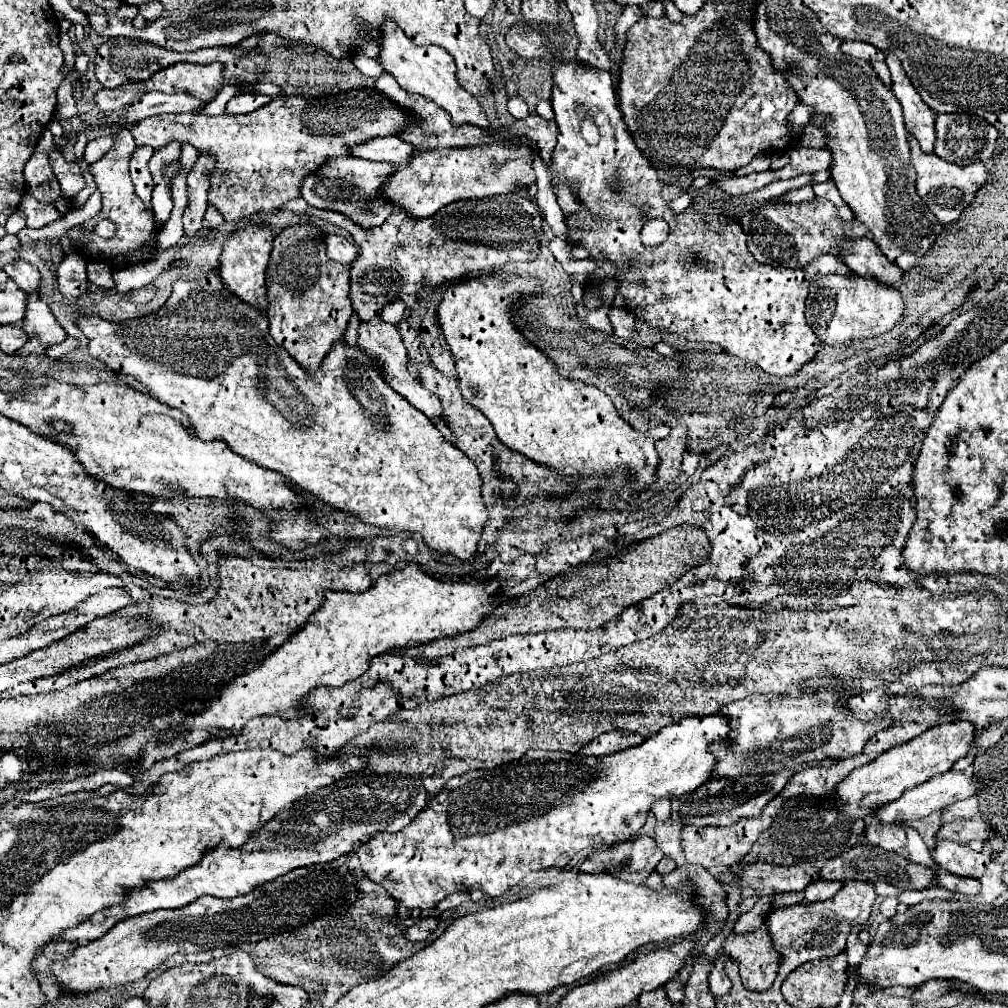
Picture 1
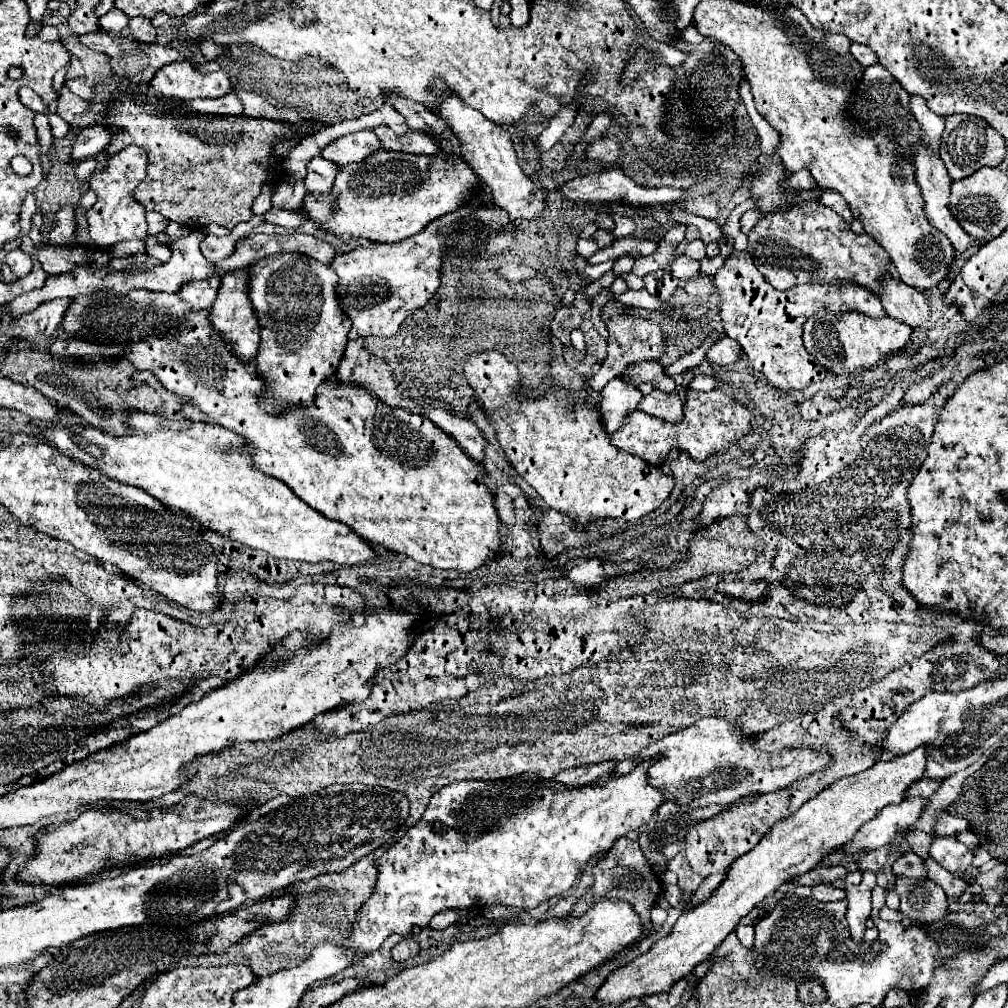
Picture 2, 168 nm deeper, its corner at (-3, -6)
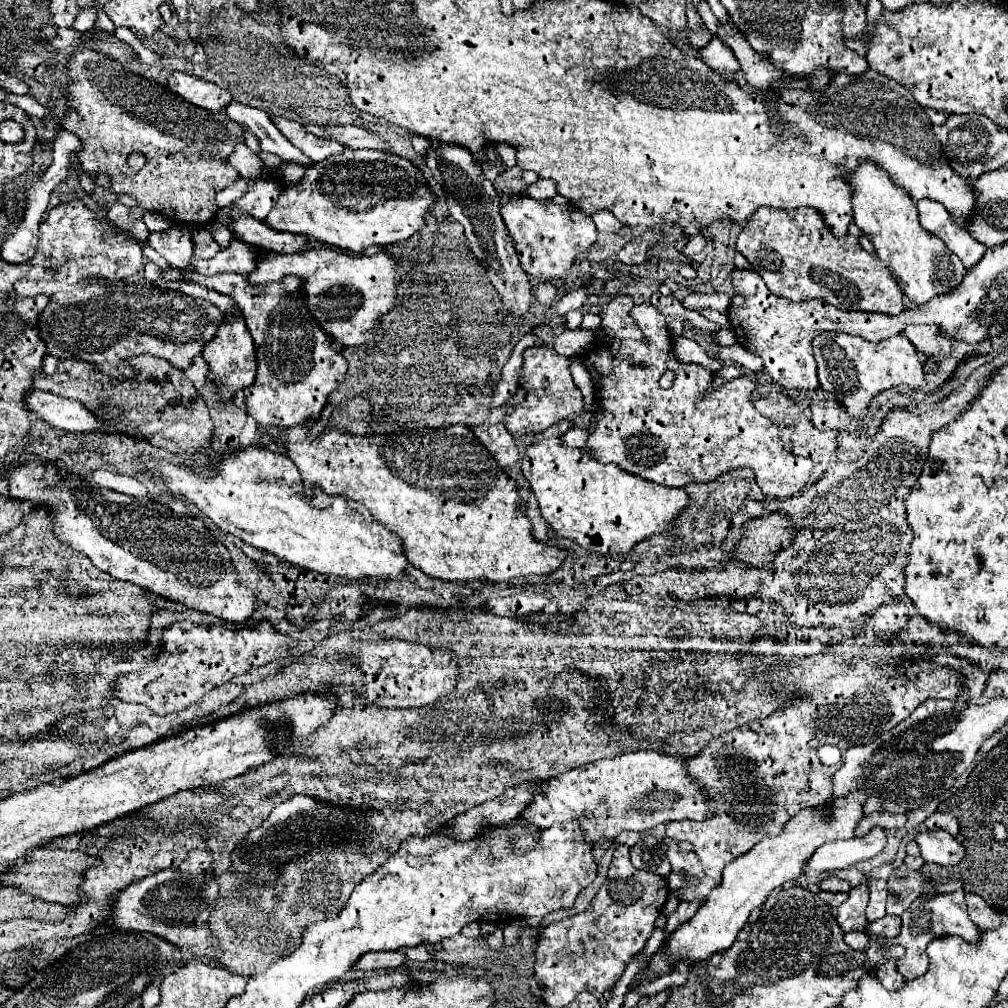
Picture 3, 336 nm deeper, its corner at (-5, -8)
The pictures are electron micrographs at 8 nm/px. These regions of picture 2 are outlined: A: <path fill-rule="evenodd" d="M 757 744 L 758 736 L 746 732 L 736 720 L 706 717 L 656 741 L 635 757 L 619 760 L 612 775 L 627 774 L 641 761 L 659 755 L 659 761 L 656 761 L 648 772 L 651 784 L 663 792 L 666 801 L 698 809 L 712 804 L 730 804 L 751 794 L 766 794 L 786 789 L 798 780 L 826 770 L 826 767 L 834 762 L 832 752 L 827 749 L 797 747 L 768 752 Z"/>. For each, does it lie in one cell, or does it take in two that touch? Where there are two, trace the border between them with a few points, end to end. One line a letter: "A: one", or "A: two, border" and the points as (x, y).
A: one

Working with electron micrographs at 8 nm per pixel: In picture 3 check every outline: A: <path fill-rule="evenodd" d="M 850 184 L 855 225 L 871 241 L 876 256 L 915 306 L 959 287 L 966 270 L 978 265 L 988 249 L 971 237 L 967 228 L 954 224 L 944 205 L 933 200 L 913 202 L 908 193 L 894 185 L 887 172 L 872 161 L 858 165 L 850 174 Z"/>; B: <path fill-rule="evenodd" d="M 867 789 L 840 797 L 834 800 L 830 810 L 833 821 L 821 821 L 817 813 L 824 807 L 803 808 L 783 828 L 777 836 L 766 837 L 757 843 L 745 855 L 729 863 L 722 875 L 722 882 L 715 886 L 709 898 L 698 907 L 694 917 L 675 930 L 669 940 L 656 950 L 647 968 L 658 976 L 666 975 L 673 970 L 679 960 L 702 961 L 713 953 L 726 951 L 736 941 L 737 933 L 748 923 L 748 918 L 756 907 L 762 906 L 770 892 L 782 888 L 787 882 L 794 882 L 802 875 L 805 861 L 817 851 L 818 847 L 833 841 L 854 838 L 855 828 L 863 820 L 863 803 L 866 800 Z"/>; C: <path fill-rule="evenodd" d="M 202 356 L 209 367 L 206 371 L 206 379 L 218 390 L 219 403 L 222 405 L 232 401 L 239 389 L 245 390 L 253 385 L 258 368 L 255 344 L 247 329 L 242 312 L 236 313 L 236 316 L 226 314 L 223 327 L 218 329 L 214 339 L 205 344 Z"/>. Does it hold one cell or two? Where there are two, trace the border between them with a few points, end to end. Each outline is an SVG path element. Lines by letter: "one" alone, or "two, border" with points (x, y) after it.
A: two, border (916, 202), (915, 208), (920, 226), (936, 235), (961, 261), (961, 264), (966, 269)
B: one
C: one

